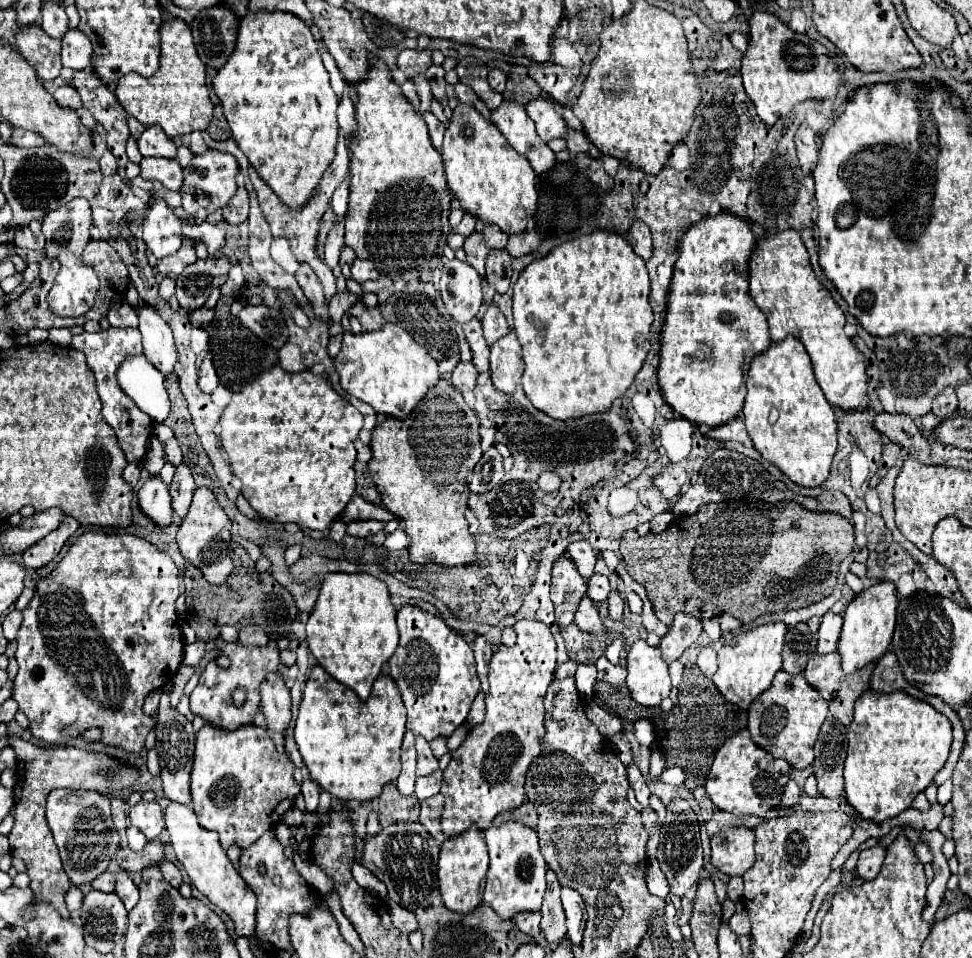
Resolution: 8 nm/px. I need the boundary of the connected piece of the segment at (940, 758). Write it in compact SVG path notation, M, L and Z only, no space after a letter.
M867 690L855 702L855 718L847 730L847 758L845 758L845 798L855 812L871 822L883 822L907 810L913 798L923 792L931 778L943 768L951 746L951 724L943 714L933 710L927 702L919 704L901 690L895 694L875 694Z

